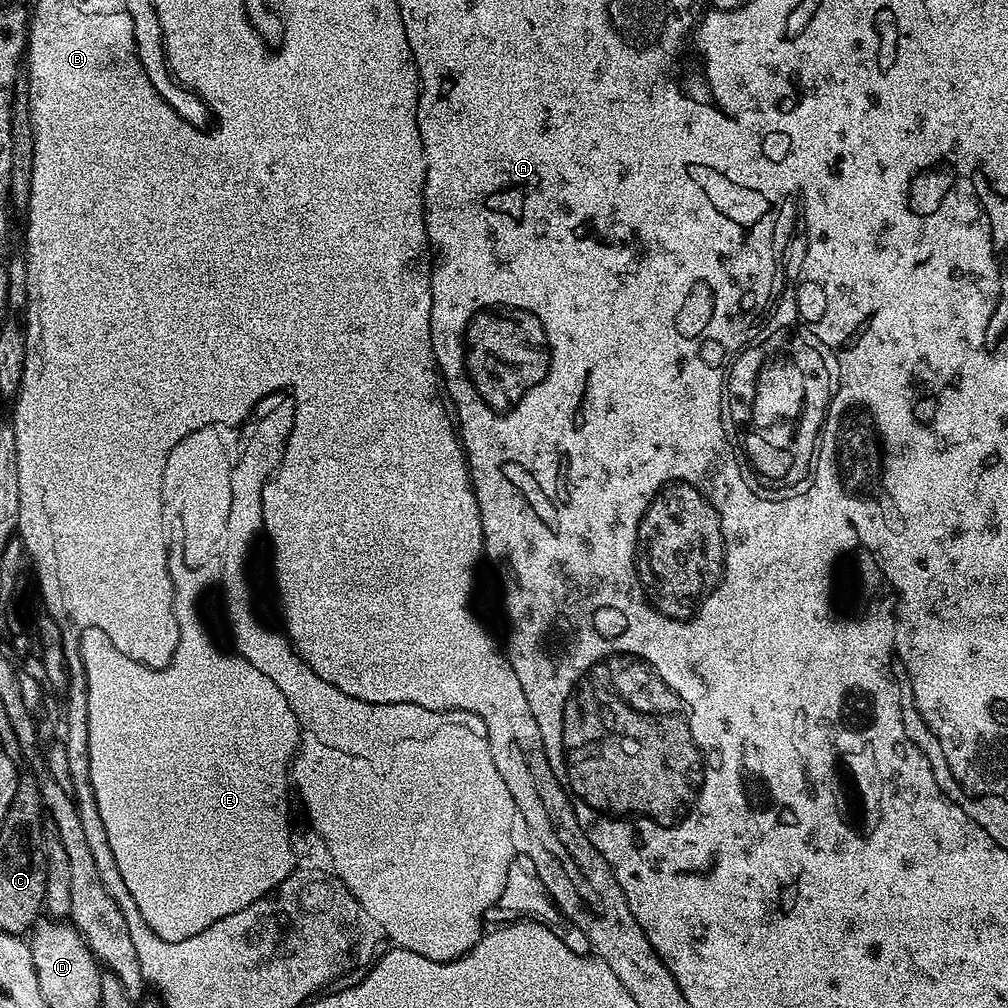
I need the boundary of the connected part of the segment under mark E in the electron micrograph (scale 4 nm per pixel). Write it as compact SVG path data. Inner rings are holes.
M176 582L176 608L180 608L180 632L179 634L188 634L188 638L192 636L192 632L184 630L184 628L192 628L196 630L196 638L200 638L200 664L194 664L194 660L184 660L184 652L188 646L188 638L182 639L184 644L180 644L180 649L175 654L175 663L171 663L171 667L167 671L145 671L144 668L137 667L136 664L129 663L124 660L124 656L120 656L118 646L114 646L110 642L109 636L104 636L104 632L87 632L84 636L84 660L88 665L88 676L91 676L92 688L92 728L89 734L89 782L93 787L93 796L97 802L98 814L101 815L102 826L105 827L106 838L108 839L108 848L114 854L114 862L118 862L118 870L122 874L122 880L128 880L128 888L132 888L132 893L136 895L136 900L140 900L140 908L144 908L144 916L148 916L148 924L152 924L152 928L156 928L156 936L165 941L175 941L180 936L186 938L194 937L194 934L202 934L202 930L206 930L210 926L214 926L214 922L219 919L227 918L230 914L238 914L238 910L246 910L246 906L250 906L254 902L260 900L260 892L273 893L276 891L276 880L280 880L280 876L284 876L284 872L288 872L288 864L292 863L292 856L288 856L288 823L284 817L284 767L288 764L288 756L292 756L292 744L296 744L296 722L298 718L294 714L294 710L290 710L290 702L286 702L286 694L282 694L282 690L278 690L278 686L274 686L274 682L270 682L270 678L266 678L266 674L262 674L262 670L258 670L249 664L247 660L236 658L227 651L223 652L213 643L213 637L207 630L202 617L200 617L200 609L202 609L202 592L206 586L204 582Z

